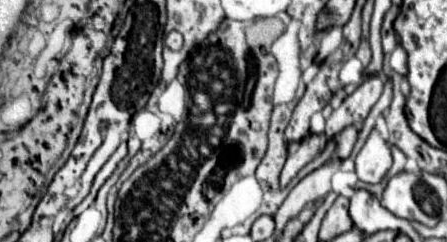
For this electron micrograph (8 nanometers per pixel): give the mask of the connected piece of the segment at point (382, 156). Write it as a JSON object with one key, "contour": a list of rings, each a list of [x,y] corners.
{"contour":[[[374,128],[356,156],[356,174],[362,182],[380,182],[392,166],[390,144]]]}

